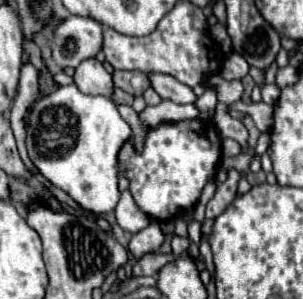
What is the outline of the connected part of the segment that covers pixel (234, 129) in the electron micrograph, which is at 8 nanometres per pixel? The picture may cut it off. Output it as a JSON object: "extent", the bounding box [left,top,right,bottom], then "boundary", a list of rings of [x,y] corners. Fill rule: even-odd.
{"extent":[213,103,249,151],"boundary":[[[217,103],[213,121],[215,121],[215,125],[217,125],[217,129],[219,129],[219,133],[221,133],[223,139],[225,139],[225,137],[231,137],[231,139],[235,139],[235,141],[241,145],[243,151],[247,149],[247,137],[249,137],[247,127],[243,125],[241,119],[233,119],[233,117],[227,113],[227,105],[225,105],[225,103]]]}

